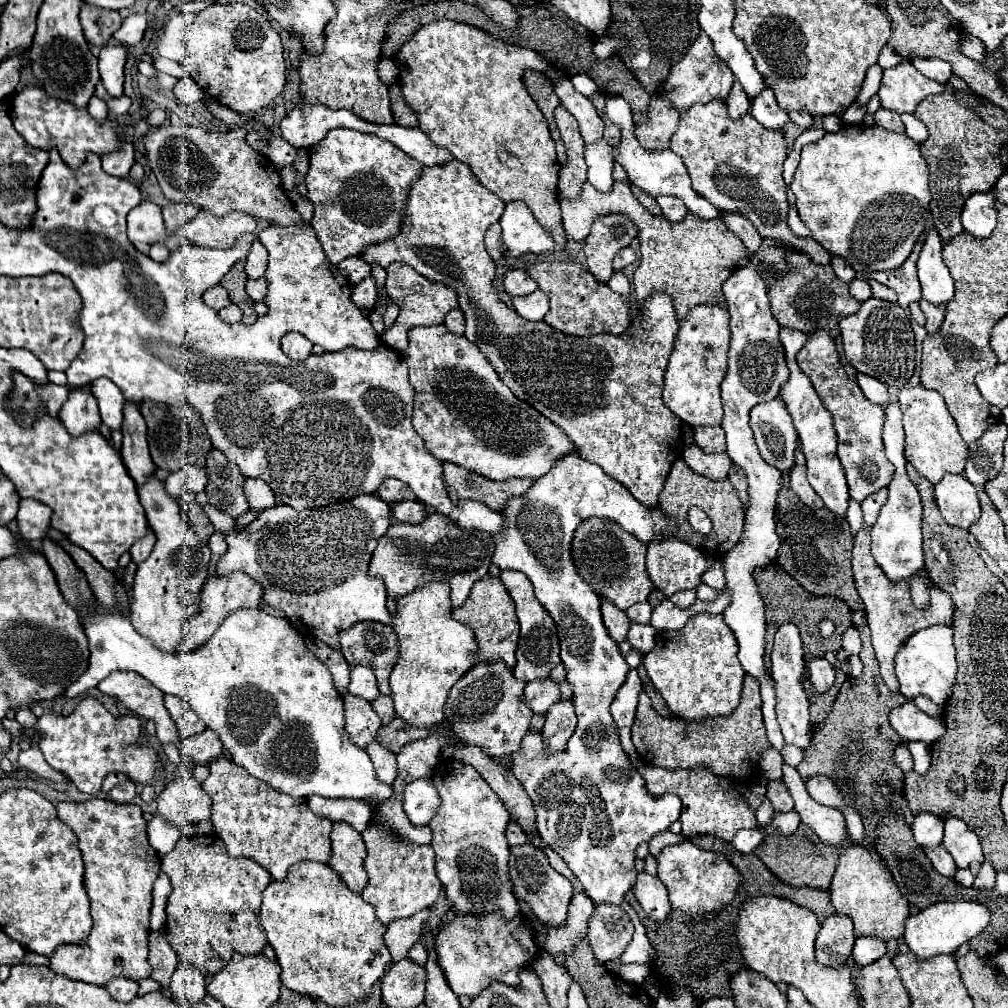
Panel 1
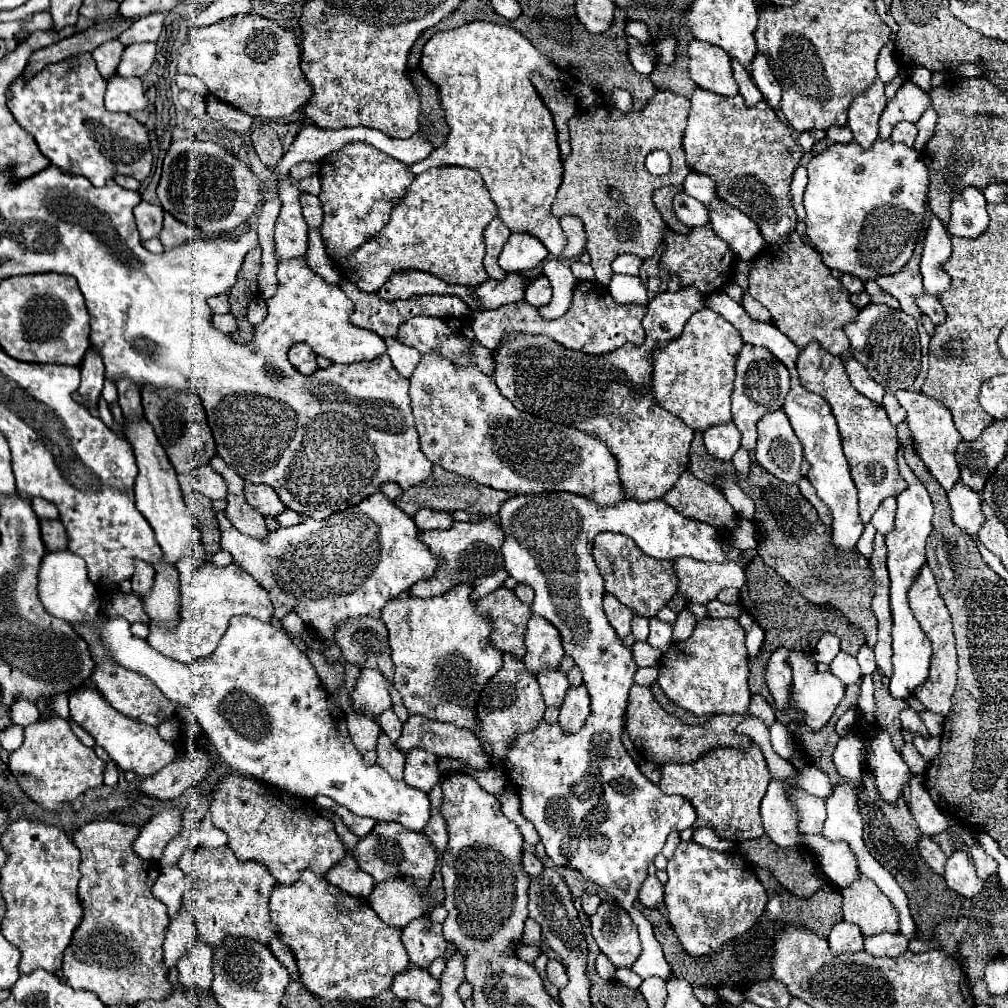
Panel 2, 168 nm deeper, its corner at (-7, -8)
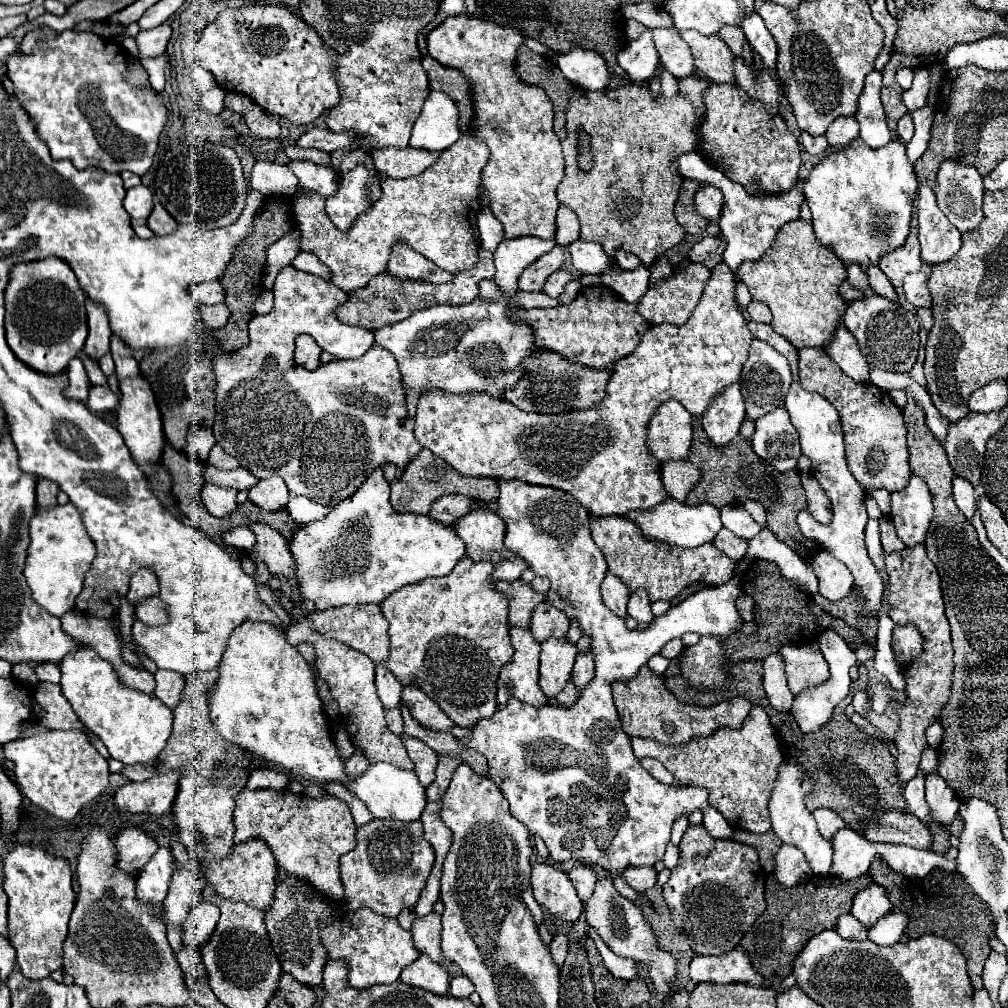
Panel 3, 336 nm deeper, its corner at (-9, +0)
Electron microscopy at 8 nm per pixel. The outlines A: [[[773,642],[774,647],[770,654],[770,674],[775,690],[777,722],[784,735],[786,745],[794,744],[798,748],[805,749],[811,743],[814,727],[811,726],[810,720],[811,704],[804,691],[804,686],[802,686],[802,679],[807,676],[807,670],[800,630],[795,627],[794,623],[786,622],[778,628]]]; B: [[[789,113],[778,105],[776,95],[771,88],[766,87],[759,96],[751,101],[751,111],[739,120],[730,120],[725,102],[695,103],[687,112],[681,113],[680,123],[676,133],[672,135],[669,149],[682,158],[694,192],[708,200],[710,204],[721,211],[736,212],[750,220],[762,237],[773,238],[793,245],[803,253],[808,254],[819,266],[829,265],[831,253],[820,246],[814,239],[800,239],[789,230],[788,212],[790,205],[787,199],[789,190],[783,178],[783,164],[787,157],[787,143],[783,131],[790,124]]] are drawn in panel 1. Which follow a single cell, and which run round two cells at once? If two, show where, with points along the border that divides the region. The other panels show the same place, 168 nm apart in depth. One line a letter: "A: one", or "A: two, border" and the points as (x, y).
A: one
B: two, border (748, 113), (764, 127), (781, 131)

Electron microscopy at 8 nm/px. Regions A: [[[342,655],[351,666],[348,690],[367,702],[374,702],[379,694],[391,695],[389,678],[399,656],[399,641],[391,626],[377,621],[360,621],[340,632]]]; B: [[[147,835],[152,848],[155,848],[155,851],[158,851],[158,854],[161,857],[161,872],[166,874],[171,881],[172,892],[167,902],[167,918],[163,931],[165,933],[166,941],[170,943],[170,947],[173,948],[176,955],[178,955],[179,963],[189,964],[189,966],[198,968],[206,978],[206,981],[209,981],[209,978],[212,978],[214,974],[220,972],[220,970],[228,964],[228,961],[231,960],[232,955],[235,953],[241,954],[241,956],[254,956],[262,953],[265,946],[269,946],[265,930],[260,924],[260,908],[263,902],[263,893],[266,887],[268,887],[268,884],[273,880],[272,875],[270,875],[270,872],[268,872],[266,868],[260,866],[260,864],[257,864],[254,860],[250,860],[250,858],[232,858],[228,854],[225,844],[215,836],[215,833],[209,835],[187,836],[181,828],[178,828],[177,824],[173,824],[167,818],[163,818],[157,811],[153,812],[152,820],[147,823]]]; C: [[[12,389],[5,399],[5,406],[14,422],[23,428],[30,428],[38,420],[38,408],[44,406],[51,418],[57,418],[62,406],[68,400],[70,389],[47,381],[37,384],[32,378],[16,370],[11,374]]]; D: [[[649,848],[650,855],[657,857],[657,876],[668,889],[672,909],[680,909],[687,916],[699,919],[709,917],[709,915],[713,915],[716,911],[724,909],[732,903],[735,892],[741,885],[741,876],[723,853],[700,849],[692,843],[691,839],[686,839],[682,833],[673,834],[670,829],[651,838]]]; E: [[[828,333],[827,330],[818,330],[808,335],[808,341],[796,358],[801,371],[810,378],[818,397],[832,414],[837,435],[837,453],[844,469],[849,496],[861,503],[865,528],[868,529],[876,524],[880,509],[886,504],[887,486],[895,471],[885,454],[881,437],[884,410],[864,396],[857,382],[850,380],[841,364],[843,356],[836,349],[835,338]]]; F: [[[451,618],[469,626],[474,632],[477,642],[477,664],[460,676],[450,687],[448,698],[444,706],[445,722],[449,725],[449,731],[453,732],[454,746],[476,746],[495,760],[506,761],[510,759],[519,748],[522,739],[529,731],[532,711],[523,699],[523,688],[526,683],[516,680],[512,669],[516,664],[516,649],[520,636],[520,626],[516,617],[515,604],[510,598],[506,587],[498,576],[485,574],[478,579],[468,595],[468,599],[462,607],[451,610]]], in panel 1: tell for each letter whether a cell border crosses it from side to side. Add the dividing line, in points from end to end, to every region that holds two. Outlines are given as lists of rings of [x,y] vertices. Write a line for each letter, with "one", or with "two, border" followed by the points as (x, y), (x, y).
A: two, border (351, 667), (356, 664), (369, 667), (373, 671), (377, 689), (381, 692)
B: two, border (186, 837), (183, 837), (170, 851), (161, 857)
C: one
D: two, border (686, 839), (680, 844), (667, 846), (657, 857)
E: two, border (886, 488), (883, 487), (870, 493), (861, 503)
F: two, border (477, 663), (491, 662), (499, 659), (511, 669)

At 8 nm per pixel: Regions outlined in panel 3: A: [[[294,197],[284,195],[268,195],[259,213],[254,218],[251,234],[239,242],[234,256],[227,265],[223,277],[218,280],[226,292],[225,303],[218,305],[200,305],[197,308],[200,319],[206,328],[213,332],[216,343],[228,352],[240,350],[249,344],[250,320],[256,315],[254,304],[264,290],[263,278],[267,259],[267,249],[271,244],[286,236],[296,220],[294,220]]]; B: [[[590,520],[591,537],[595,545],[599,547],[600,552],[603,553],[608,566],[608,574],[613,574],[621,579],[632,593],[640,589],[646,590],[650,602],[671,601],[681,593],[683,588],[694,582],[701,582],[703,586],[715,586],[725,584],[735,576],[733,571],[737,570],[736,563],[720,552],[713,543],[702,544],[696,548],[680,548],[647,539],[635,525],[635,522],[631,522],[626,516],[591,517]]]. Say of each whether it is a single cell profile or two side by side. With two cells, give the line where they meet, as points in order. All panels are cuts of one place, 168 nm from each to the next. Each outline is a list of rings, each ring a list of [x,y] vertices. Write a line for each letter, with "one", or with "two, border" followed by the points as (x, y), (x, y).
A: two, border (225, 303), (230, 315), (225, 323), (212, 330)
B: one

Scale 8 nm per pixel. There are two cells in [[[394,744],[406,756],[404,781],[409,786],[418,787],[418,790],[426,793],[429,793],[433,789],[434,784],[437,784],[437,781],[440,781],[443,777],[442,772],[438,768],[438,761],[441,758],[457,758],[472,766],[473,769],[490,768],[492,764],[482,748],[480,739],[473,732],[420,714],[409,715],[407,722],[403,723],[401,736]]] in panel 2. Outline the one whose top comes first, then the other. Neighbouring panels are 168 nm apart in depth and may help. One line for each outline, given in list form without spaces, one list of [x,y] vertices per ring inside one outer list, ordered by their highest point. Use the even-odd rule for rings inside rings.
[[[420,714],[409,715],[407,722],[403,723],[401,736],[399,736],[394,744],[404,753],[407,753],[411,748],[423,748],[427,752],[436,754],[439,759],[444,757],[457,758],[464,761],[465,764],[472,766],[473,769],[490,768],[492,764],[482,748],[480,739],[473,732],[465,728],[458,728],[448,722],[430,719]]]
[[[411,748],[405,756],[404,781],[409,786],[429,793],[443,777],[438,768],[439,757],[423,748]]]

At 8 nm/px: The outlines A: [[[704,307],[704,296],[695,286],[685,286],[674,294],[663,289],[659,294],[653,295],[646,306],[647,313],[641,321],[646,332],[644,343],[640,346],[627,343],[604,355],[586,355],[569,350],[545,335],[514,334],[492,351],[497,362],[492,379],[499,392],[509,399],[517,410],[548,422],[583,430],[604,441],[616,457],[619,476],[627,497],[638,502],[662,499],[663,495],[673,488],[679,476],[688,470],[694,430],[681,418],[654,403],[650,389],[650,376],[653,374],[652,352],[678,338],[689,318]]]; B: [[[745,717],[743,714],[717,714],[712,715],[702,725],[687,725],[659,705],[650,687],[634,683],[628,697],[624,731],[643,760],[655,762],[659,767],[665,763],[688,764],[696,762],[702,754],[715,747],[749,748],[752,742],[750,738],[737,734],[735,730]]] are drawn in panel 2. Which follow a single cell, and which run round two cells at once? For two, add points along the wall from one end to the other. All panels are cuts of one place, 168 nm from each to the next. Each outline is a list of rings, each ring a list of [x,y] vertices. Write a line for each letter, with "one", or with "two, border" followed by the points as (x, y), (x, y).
A: one
B: one

